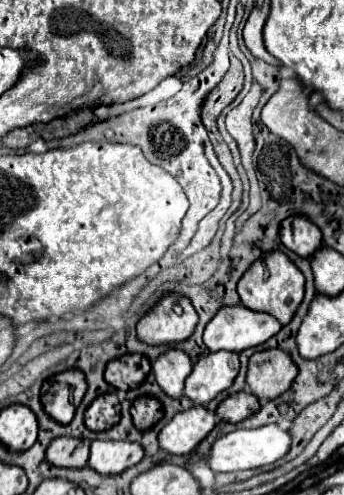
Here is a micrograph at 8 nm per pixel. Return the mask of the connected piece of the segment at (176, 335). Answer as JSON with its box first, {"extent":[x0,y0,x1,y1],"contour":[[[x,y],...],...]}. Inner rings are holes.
{"extent":[138,295,198,345],"contour":[[[166,295],[150,313],[146,313],[138,325],[138,339],[146,345],[172,345],[186,341],[198,323],[198,313],[186,297]],[[174,303],[180,303],[182,315],[174,313]]]}

